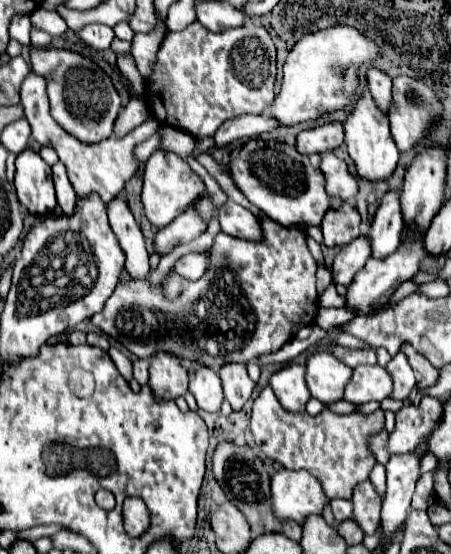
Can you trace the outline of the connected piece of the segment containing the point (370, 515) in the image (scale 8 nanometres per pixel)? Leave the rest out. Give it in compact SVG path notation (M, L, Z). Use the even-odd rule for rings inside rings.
M370 480L360 482L354 488L354 520L364 534L374 534L378 530L378 514L382 510L382 496L376 492Z

